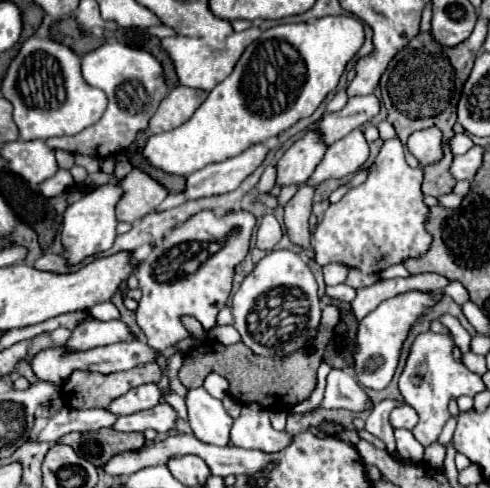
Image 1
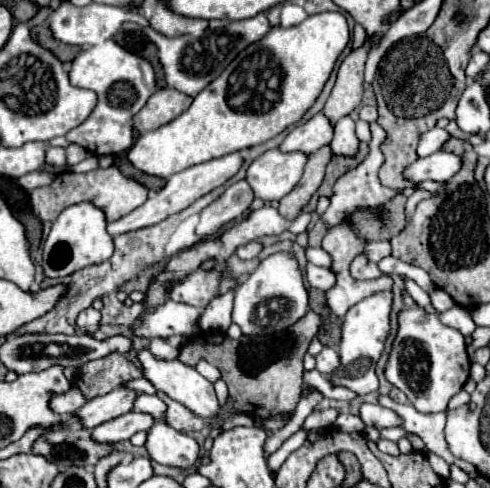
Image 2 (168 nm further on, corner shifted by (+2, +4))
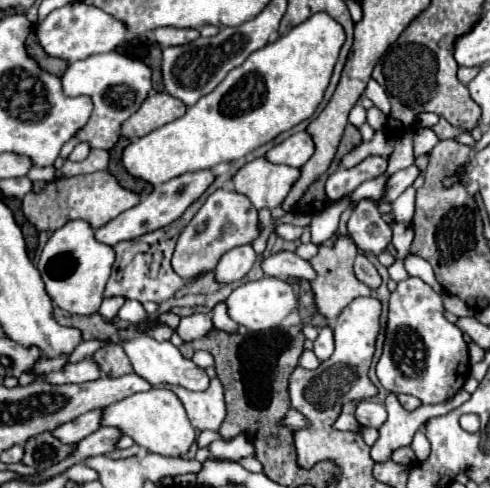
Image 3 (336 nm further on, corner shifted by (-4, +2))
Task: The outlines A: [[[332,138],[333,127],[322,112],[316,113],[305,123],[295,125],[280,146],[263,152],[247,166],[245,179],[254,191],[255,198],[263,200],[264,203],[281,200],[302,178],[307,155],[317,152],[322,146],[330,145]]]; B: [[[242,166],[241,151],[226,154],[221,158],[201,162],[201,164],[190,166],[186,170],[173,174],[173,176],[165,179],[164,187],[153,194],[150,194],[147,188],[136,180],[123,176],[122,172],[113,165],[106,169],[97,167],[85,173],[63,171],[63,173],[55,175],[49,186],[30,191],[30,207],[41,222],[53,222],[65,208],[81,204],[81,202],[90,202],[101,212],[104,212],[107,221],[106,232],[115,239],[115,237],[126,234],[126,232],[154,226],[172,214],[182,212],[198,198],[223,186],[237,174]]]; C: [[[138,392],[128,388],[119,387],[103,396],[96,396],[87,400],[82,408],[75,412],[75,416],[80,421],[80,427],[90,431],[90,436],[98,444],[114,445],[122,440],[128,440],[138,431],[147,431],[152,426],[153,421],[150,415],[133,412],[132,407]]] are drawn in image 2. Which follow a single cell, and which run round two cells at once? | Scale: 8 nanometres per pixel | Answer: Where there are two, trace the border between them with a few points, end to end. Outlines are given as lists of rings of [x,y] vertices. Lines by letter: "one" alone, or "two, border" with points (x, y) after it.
A: two, border (277, 148), (287, 152), (301, 151), (306, 155)
B: two, border (150, 194), (136, 208), (107, 223)
C: two, border (131, 411), (108, 419), (91, 430)

